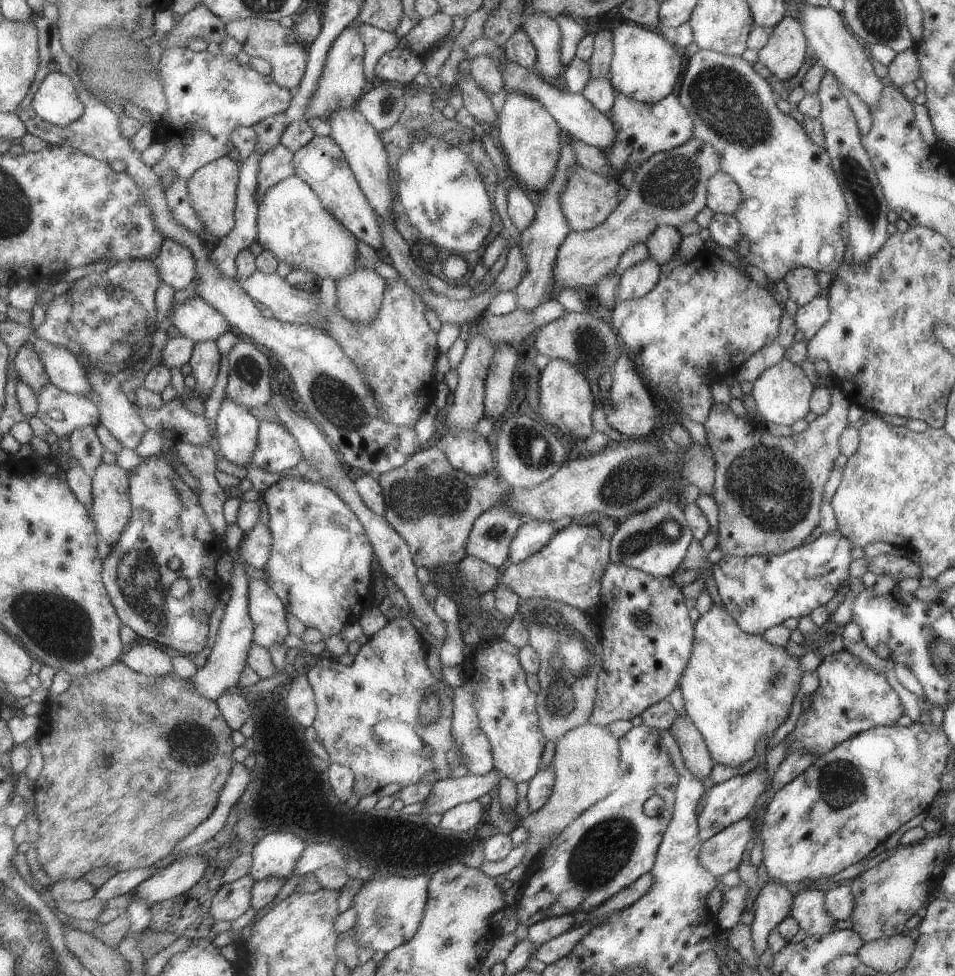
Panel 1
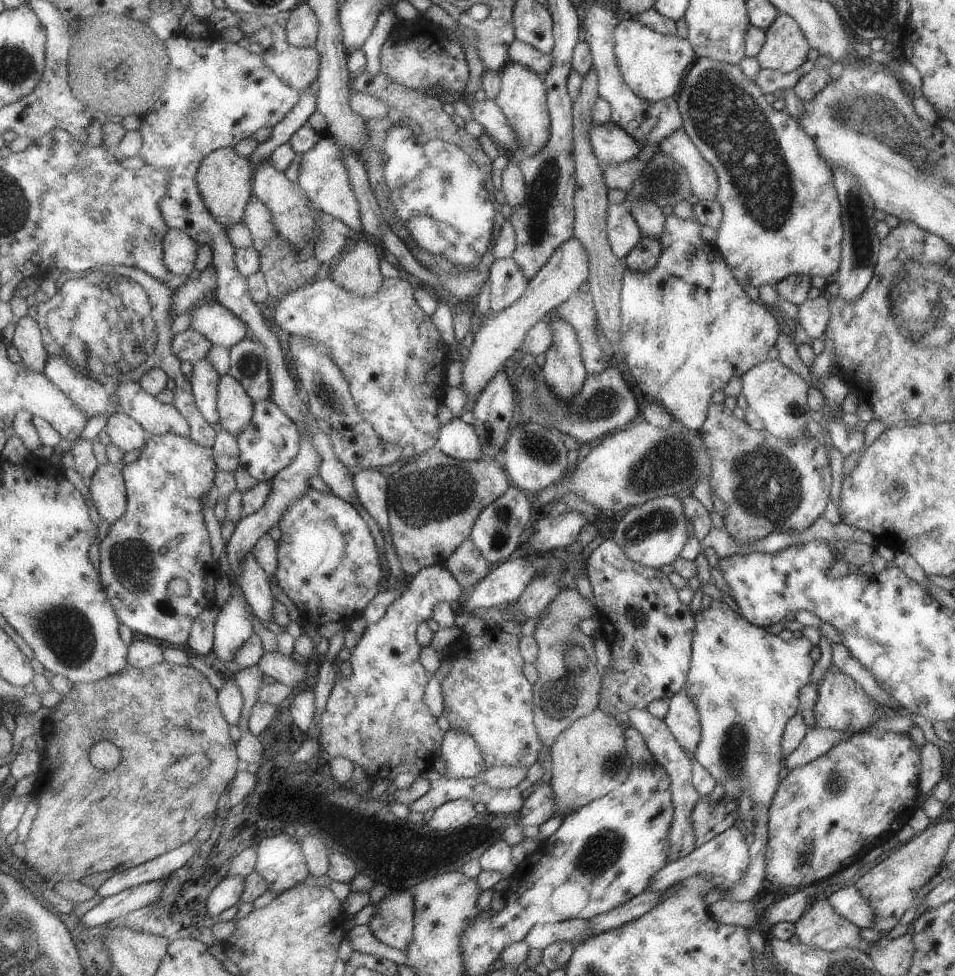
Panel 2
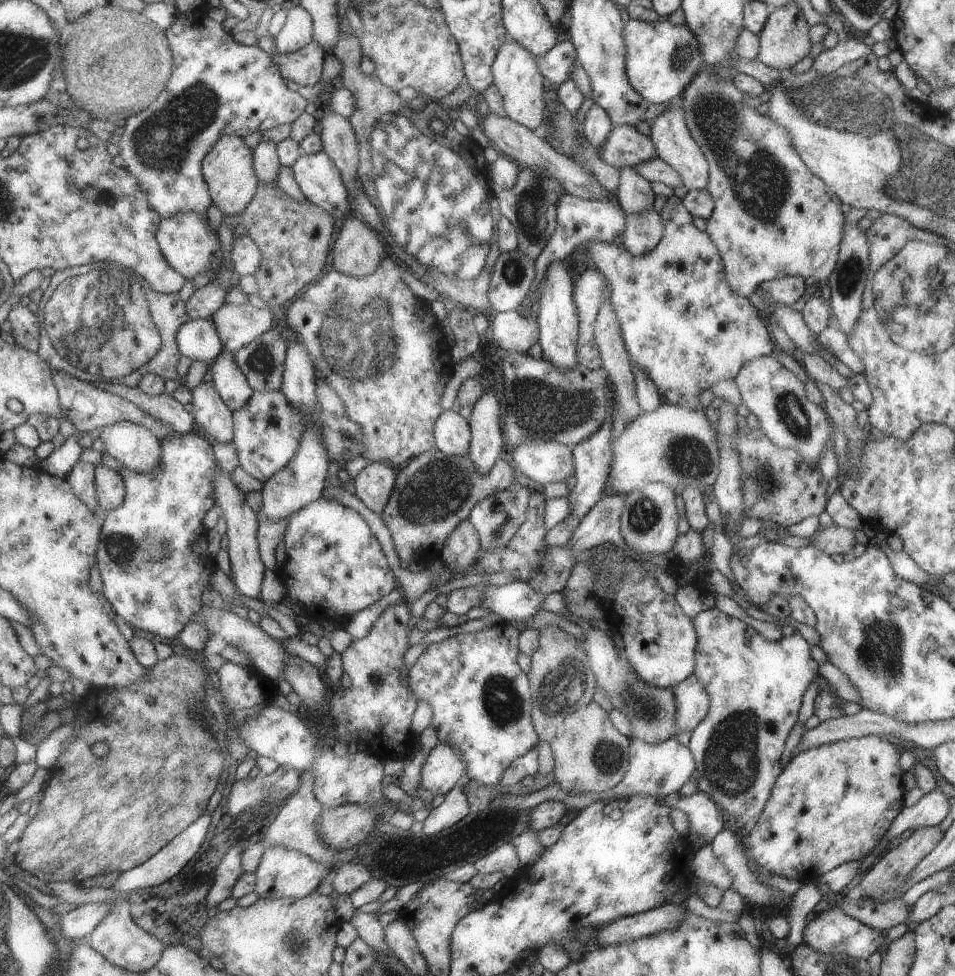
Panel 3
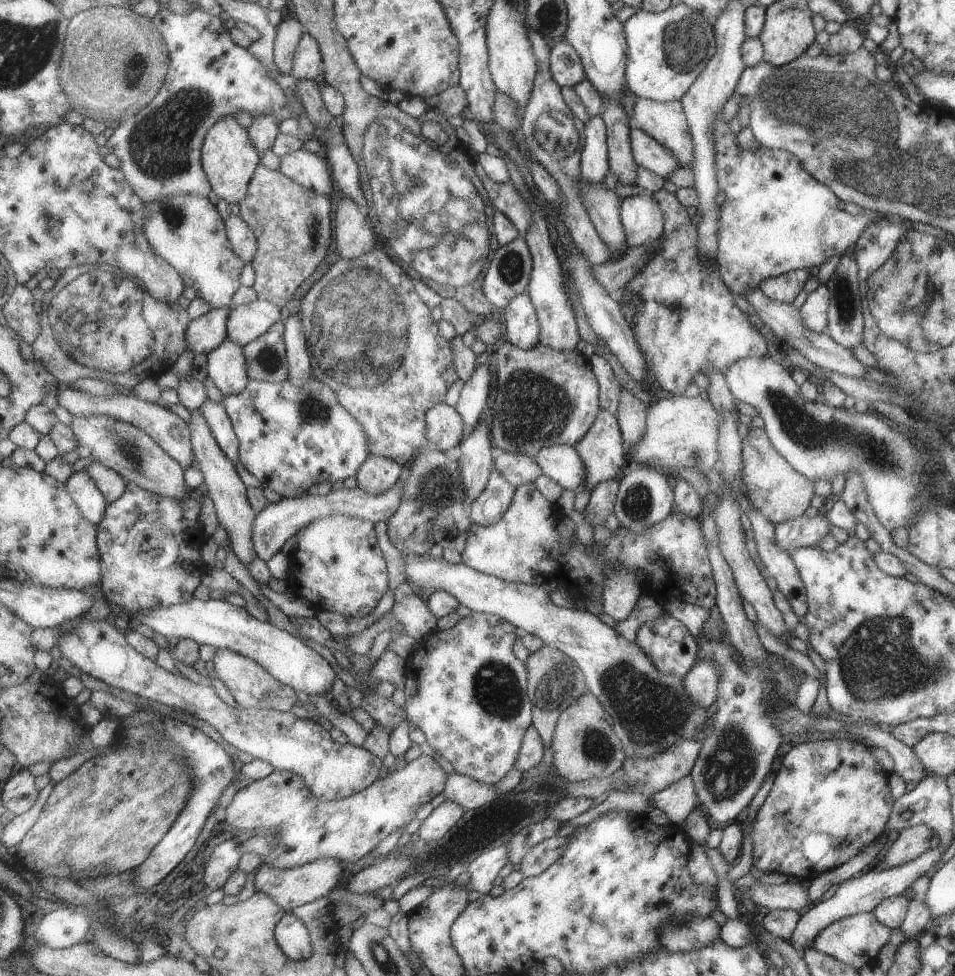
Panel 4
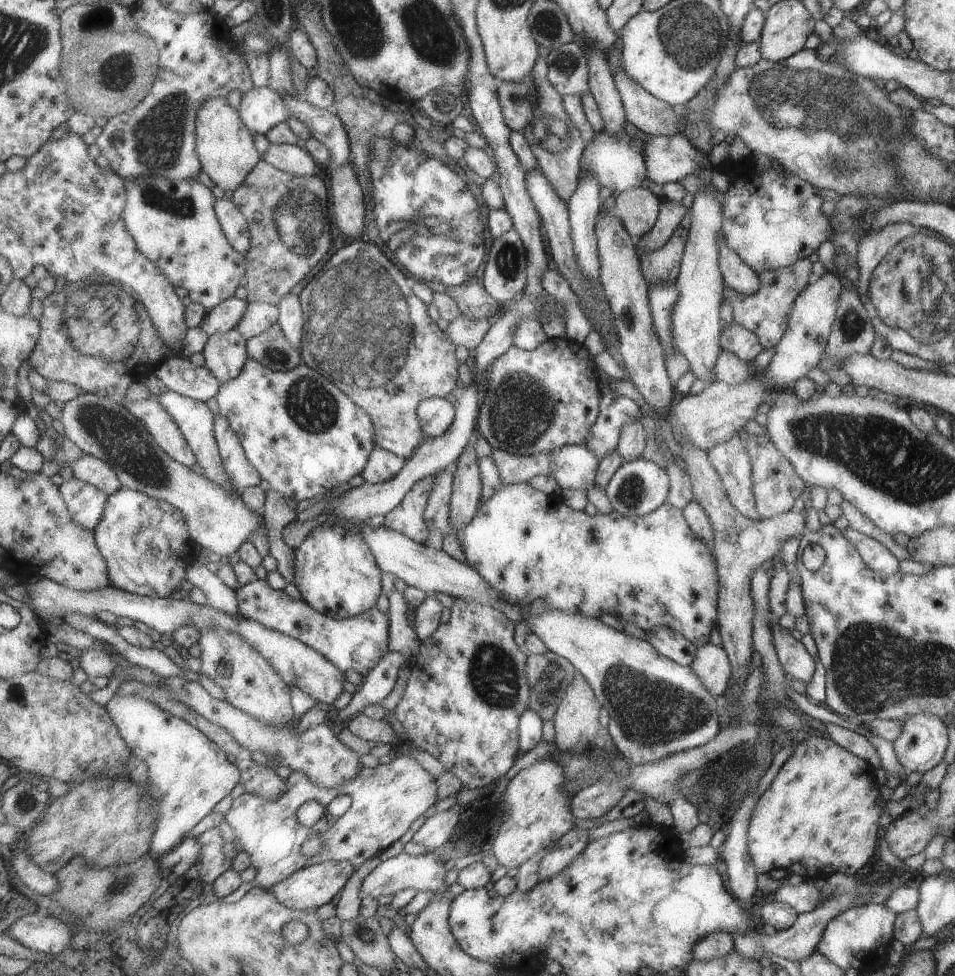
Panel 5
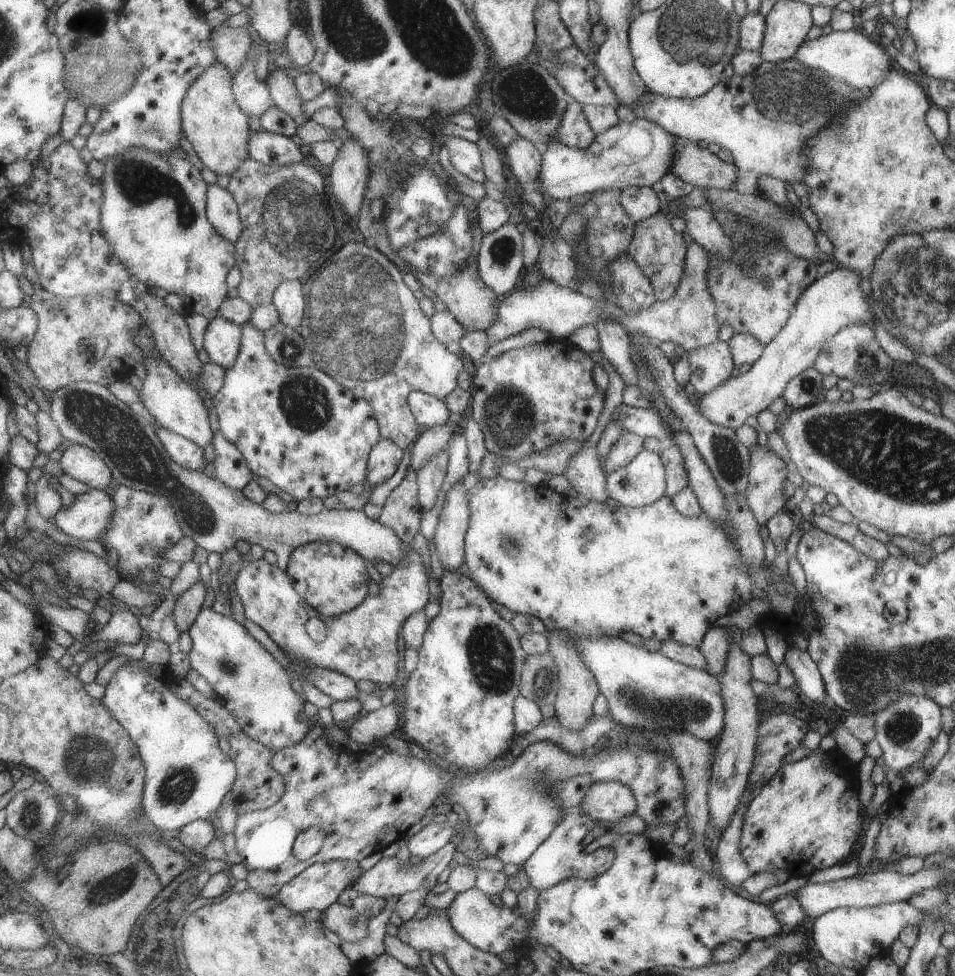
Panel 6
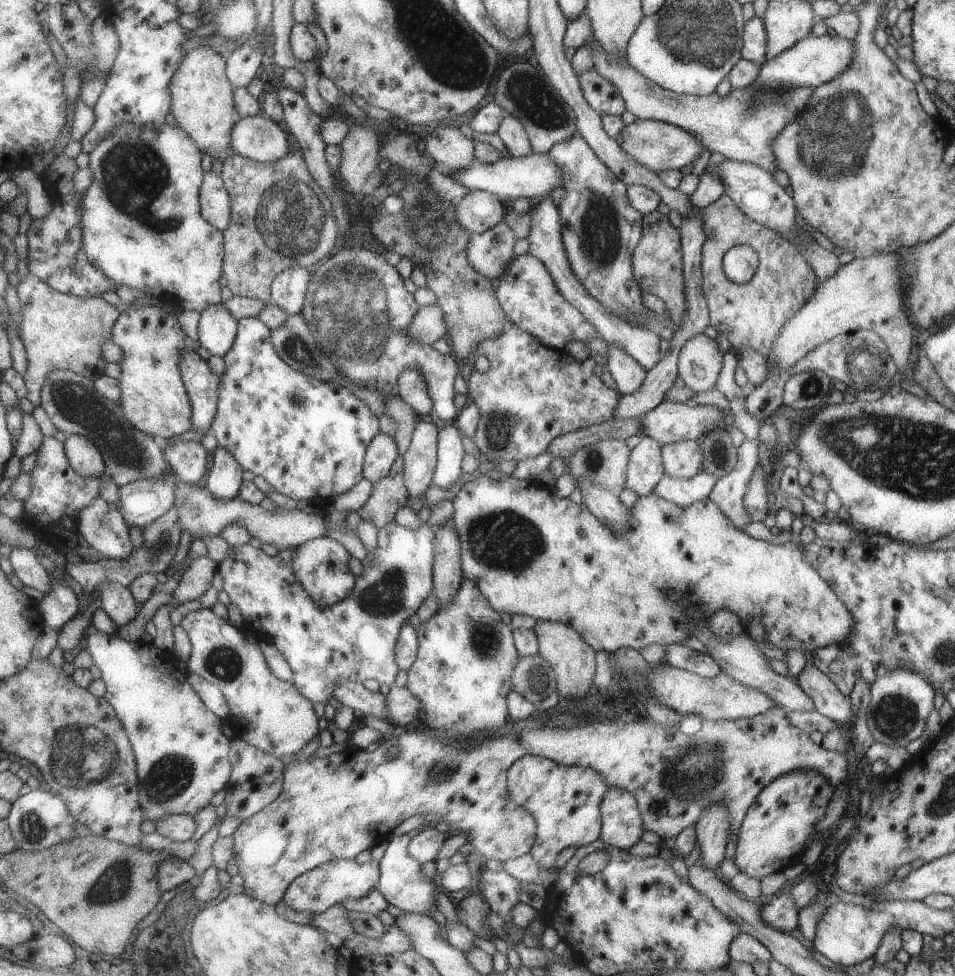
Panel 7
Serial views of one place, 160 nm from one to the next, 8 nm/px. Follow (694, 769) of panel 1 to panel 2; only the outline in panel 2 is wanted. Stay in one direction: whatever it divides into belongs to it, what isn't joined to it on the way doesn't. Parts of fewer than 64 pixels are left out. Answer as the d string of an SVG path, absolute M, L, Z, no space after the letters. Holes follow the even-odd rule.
M680 690L679 693L672 694L671 698L668 698L667 714L662 721L679 746L687 754L694 754L701 734L699 715L684 690Z

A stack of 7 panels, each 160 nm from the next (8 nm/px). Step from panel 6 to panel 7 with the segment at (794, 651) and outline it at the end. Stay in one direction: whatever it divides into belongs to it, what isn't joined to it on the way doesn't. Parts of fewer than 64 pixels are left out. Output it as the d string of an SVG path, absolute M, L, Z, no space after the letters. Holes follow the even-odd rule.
M807 660L805 668L795 678L796 684L807 694L814 705L814 711L838 725L849 724L851 702L847 696L843 696L839 690Z

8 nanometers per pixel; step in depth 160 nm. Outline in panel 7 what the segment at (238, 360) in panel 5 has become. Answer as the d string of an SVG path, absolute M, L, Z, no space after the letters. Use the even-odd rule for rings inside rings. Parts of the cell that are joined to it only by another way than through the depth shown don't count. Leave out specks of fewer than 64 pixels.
M223 303L210 305L201 313L200 343L213 355L225 357L238 338L239 320Z

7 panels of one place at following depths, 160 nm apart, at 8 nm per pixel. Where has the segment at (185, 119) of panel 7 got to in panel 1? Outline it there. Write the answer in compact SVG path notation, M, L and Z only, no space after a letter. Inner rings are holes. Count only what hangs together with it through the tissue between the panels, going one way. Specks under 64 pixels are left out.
M229 155L213 161L199 169L191 177L189 190L190 199L202 220L212 235L222 239L236 227L236 206L238 204L238 186L240 183L241 165Z

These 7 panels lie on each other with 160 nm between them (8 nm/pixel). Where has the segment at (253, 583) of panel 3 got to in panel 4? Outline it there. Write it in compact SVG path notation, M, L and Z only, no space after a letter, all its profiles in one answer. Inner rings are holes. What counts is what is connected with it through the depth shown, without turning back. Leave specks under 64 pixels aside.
M191 411L190 427L192 430L192 442L196 454L195 466L197 466L205 478L204 484L208 489L211 500L215 503L220 524L226 530L231 542L231 548L235 551L237 558L250 566L251 561L256 557L253 545L253 524L257 516L248 495L248 487L241 480L235 463L227 456L227 453L219 446L210 424L199 411Z

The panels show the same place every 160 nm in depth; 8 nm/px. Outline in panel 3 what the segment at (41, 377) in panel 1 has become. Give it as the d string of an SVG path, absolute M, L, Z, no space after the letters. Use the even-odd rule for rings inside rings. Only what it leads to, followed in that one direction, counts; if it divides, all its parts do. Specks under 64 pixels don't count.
M14 304L8 317L12 324L11 334L24 349L38 353L40 349L41 323L29 308Z

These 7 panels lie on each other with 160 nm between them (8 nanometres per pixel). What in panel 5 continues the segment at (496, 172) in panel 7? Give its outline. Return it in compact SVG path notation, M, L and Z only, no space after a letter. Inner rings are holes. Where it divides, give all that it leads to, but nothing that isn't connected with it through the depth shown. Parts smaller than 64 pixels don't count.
M605 131L595 134L594 138L585 144L583 154L580 157L580 174L591 175L600 187L605 186L614 192L640 187L646 178L646 168L642 155L642 134L635 140L630 140L626 133L619 137L608 135Z

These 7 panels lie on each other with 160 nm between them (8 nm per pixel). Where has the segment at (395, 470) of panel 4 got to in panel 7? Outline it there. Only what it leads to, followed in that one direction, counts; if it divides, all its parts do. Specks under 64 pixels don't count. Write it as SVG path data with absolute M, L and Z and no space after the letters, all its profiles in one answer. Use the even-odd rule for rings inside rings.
M378 433L371 438L365 452L362 465L362 476L369 482L377 482L389 472L398 451L391 436Z

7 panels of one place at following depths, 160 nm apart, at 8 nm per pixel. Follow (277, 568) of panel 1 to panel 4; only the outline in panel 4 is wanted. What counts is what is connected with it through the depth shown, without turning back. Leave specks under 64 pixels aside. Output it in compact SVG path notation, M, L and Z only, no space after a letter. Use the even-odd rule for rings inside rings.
M331 513L308 522L294 537L296 551L290 557L290 571L299 584L301 598L314 610L361 618L370 615L379 599L387 594L386 564L375 541L372 522Z

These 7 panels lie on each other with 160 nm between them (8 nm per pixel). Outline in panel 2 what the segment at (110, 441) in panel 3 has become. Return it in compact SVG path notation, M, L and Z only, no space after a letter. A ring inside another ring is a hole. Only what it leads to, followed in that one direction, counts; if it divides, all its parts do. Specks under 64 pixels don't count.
M123 411L110 416L106 431L111 436L112 442L125 452L137 448L139 451L143 450L152 436L142 423Z

